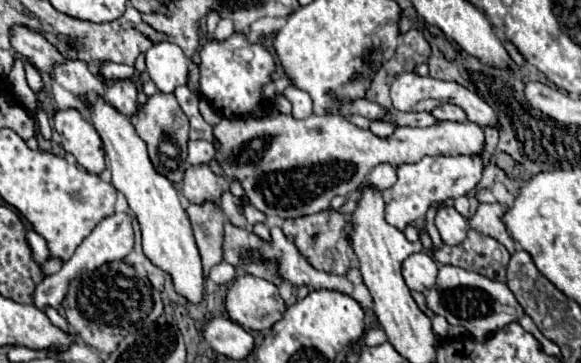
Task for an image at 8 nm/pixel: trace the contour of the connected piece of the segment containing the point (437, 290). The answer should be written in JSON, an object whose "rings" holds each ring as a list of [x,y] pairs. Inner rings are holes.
{"rings":[[[440,264],[436,284],[428,290],[426,302],[434,314],[444,316],[452,326],[454,324],[464,326],[476,340],[484,340],[486,334],[496,332],[524,316],[522,306],[516,302],[514,294],[508,290],[506,284],[484,278],[476,272],[468,272],[458,266]]]}

